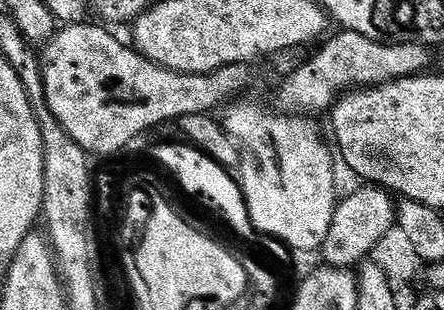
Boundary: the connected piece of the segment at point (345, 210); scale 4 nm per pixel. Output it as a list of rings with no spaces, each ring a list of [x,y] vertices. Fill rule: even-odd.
[[[362,187],[355,195],[340,200],[336,204],[333,223],[329,223],[329,235],[325,235],[321,250],[321,256],[327,260],[324,262],[332,269],[348,271],[366,262],[381,239],[396,228],[396,208],[396,198],[388,190],[378,187]]]

